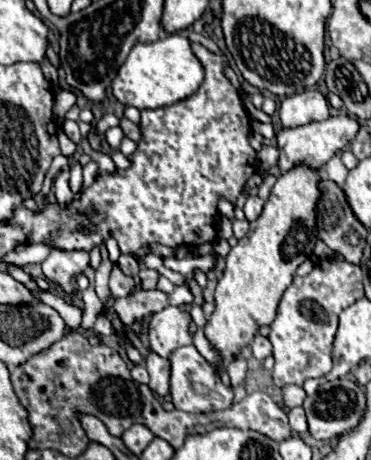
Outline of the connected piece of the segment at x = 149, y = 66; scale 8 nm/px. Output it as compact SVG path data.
M182 33L162 35L154 43L136 43L120 67L116 79L112 81L114 97L136 109L156 109L166 107L176 101L190 97L202 83L204 71L200 61L190 49L190 41Z

